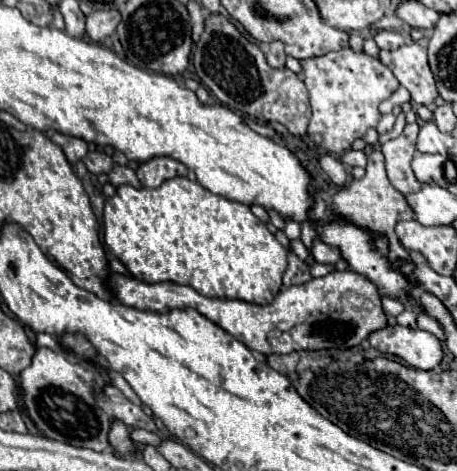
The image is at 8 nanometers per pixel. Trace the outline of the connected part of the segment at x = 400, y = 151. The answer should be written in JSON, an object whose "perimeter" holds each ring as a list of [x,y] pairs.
{"perimeter":[[[407,123],[403,133],[397,139],[391,139],[381,145],[381,151],[385,155],[387,177],[389,177],[391,185],[405,195],[419,191],[419,187],[423,185],[415,179],[415,173],[411,169],[417,135],[419,135],[419,125]]]}

